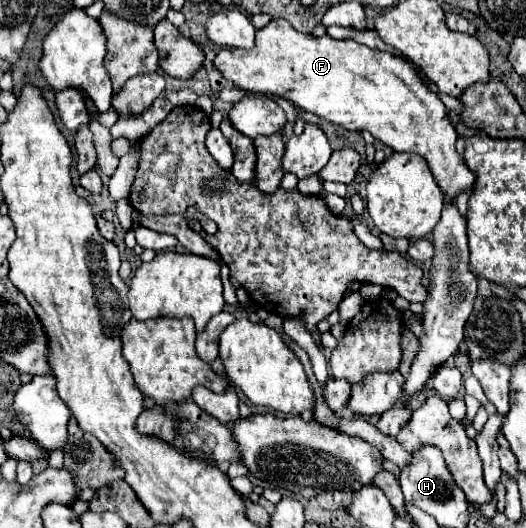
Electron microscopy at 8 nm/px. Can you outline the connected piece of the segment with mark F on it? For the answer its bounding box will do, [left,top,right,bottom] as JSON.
[214,18,474,200]

